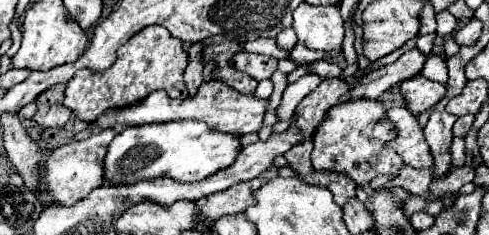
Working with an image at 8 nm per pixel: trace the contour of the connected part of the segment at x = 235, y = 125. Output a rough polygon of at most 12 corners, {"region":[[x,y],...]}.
{"region":[[209,81],[191,97],[155,91],[107,111],[91,133],[115,123],[197,119],[245,135],[263,127],[267,99]]}

